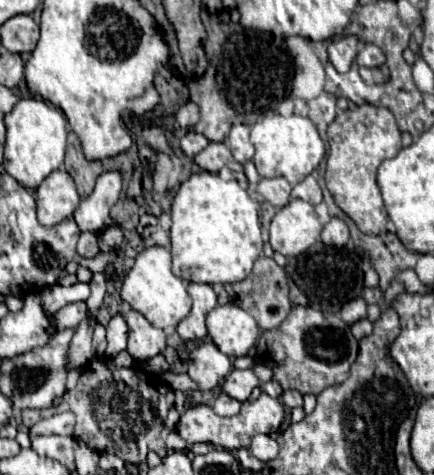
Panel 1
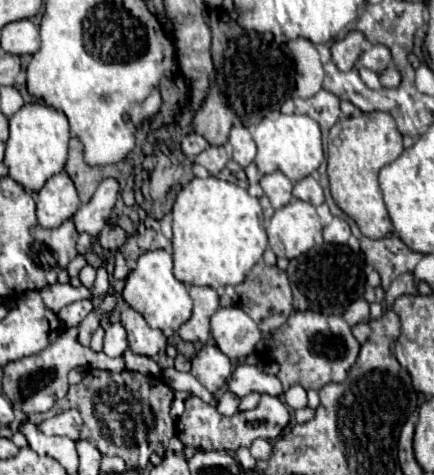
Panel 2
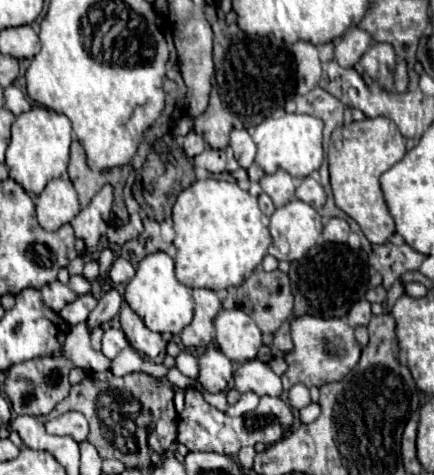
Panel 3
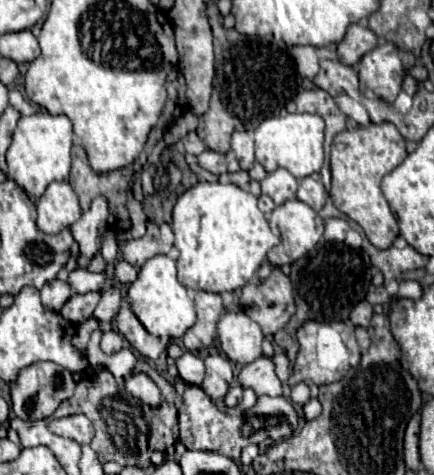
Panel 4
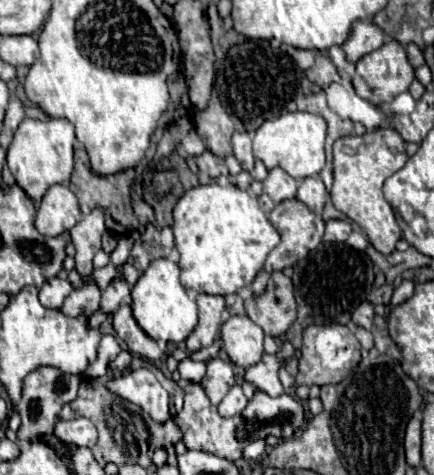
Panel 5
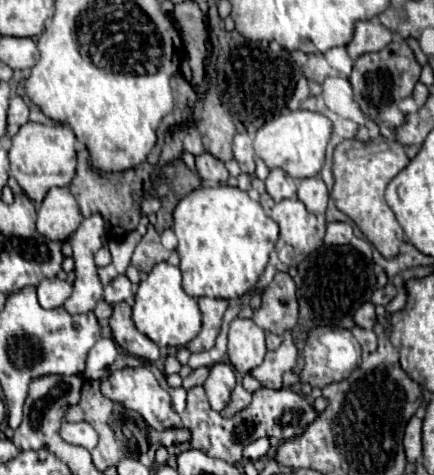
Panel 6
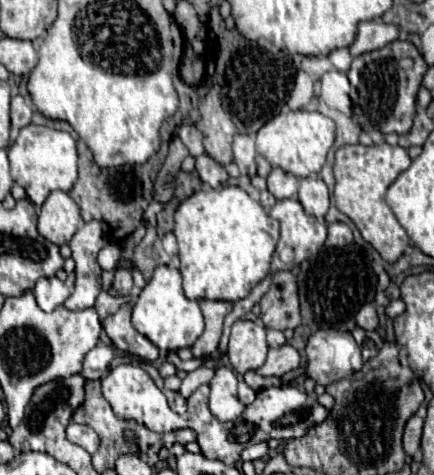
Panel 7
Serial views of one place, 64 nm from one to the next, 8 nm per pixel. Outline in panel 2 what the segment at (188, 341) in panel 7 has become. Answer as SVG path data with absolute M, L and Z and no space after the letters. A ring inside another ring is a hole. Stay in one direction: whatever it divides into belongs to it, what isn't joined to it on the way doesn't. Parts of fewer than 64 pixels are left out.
M150 250L138 258L136 268L126 278L122 298L136 312L140 312L152 328L158 328L158 330L174 330L176 332L192 314L192 298L188 294L188 286L174 278L172 256L164 250Z

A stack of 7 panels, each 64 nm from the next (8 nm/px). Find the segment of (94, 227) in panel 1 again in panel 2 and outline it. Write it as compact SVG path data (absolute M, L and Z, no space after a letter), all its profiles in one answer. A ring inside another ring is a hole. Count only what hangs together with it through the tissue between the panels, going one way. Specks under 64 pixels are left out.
M104 178L98 184L90 202L82 204L78 208L78 212L74 214L76 230L78 232L88 232L90 236L98 236L98 232L106 226L106 222L110 218L110 212L116 204L118 192L120 192L118 182L114 178Z

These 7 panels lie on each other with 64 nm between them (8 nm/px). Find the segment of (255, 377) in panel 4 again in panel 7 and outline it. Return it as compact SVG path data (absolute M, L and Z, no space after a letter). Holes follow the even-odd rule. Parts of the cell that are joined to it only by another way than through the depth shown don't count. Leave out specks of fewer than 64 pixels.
M284 344L284 346L280 346L280 348L270 350L266 362L264 362L256 372L258 372L260 376L266 376L266 378L270 378L270 376L280 378L280 376L284 376L286 372L290 372L290 370L294 370L294 368L298 368L298 366L300 366L300 356L298 356L298 352L296 352L290 344Z

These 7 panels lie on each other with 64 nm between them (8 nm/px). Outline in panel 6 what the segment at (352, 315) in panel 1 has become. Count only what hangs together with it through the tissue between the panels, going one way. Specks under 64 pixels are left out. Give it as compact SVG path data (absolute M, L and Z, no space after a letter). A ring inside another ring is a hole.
M364 302L356 314L354 314L354 322L356 326L364 328L364 330L372 330L374 322L376 322L376 314L374 314L374 304L372 302Z

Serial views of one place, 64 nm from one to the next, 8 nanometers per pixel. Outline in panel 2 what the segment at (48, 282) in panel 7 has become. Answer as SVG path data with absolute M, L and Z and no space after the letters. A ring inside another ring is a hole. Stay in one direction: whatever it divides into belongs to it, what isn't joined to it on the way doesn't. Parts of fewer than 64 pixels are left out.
M52 284L48 288L42 288L40 290L40 296L44 300L44 304L52 310L52 312L60 312L64 306L72 304L72 302L78 302L78 300L84 300L84 298L90 298L90 290L86 286L70 286L70 284Z

